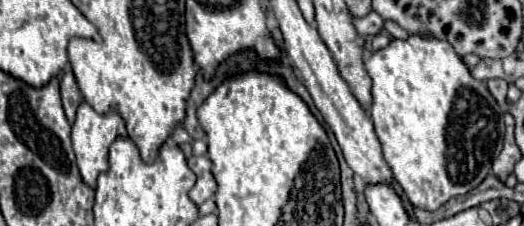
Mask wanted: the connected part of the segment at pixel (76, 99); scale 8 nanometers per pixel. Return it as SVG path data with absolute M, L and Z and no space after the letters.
M66 65L64 75L60 77L60 93L62 93L62 105L64 105L64 111L66 111L66 117L68 117L70 123L74 123L76 109L82 101L82 93L76 85L76 79L74 79L74 73L72 73L70 65Z

